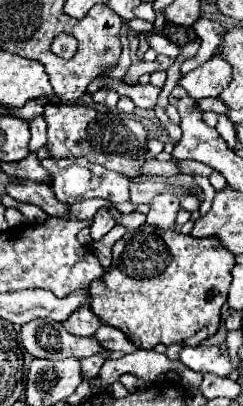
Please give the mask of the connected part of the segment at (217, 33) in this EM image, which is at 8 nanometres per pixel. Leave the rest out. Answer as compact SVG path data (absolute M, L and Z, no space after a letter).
M200 17L196 23L194 23L194 31L196 35L200 37L200 48L198 53L191 59L186 60L180 68L181 76L186 75L196 67L202 65L204 61L208 61L214 53L214 49L220 45L222 41L222 33L224 33L224 27L220 27L218 23L206 19L206 17Z

